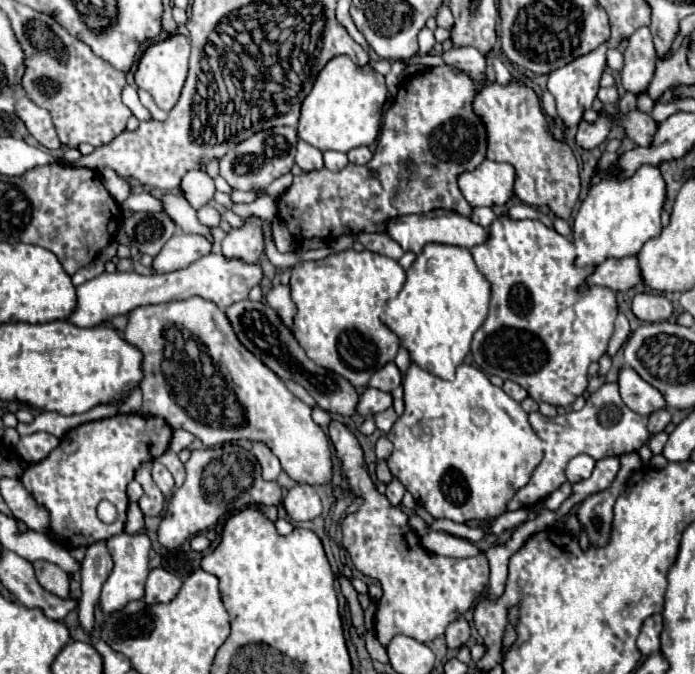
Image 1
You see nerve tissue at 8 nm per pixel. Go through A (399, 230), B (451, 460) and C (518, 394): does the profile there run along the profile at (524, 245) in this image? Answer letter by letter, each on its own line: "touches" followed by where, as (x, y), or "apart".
A: touches (482, 242)
B: touches (480, 369)
C: touches (519, 385)

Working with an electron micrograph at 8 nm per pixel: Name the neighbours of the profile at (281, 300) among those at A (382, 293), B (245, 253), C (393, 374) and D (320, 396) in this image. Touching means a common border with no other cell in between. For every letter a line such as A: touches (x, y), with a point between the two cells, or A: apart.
A: touches (294, 304)
B: apart
C: apart
D: touches (277, 314)

